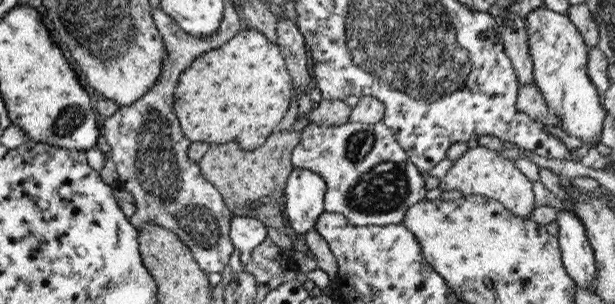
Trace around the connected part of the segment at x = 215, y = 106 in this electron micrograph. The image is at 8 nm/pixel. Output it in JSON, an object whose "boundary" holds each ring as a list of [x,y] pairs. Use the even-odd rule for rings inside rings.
{"boundary":[[[238,29],[237,33],[218,48],[198,55],[180,73],[174,89],[173,113],[179,122],[182,134],[190,141],[222,144],[236,140],[242,151],[260,146],[272,128],[280,124],[288,108],[293,80],[286,70],[283,56],[275,43],[271,43],[261,32]]]}

